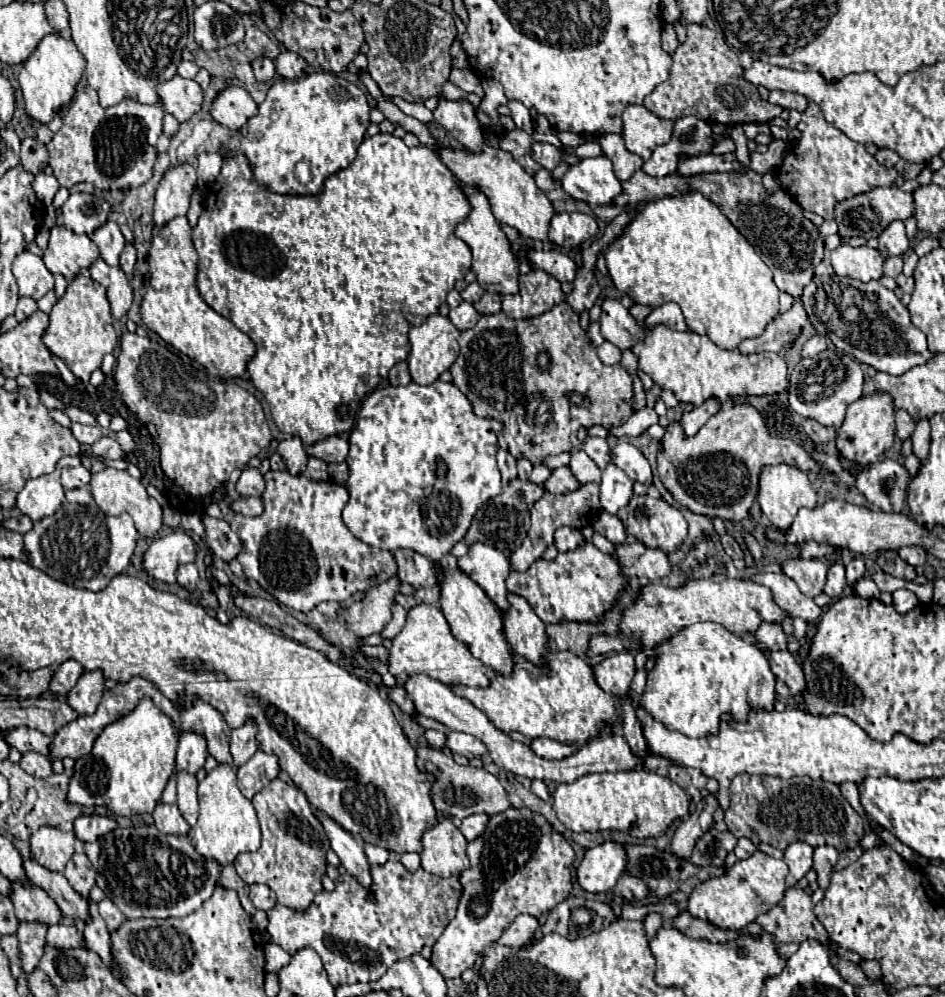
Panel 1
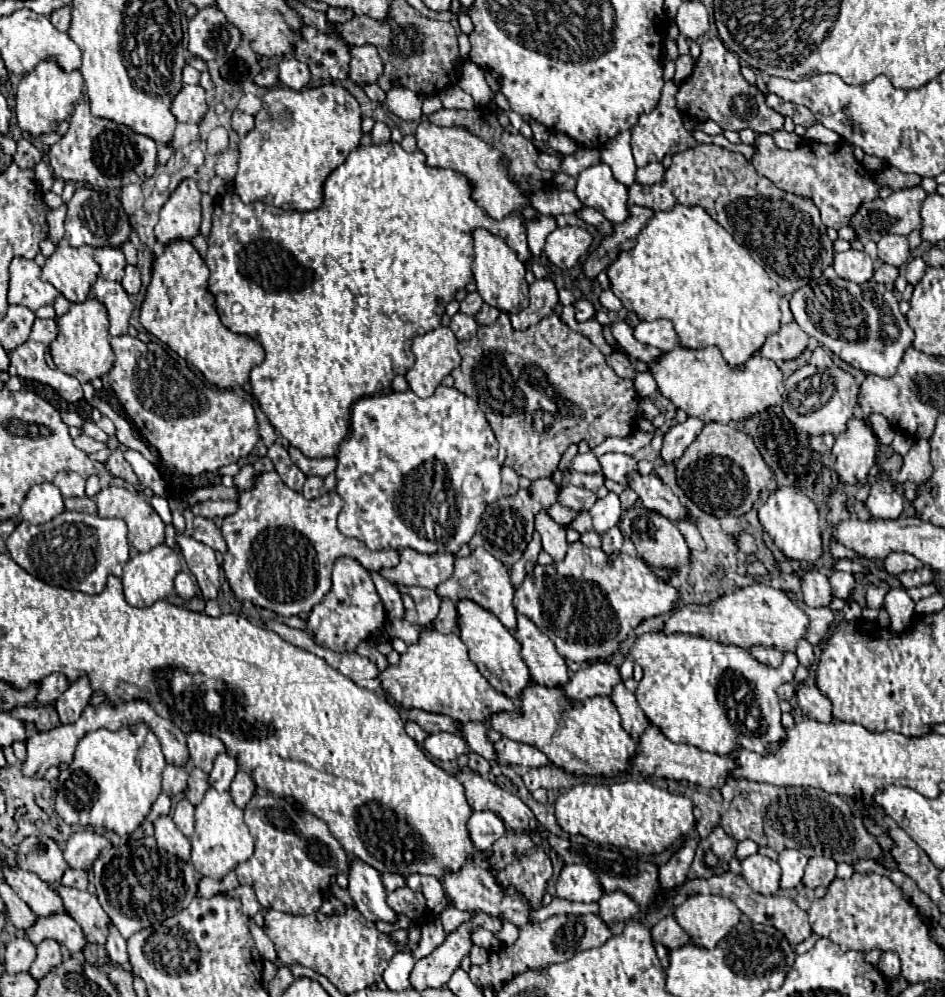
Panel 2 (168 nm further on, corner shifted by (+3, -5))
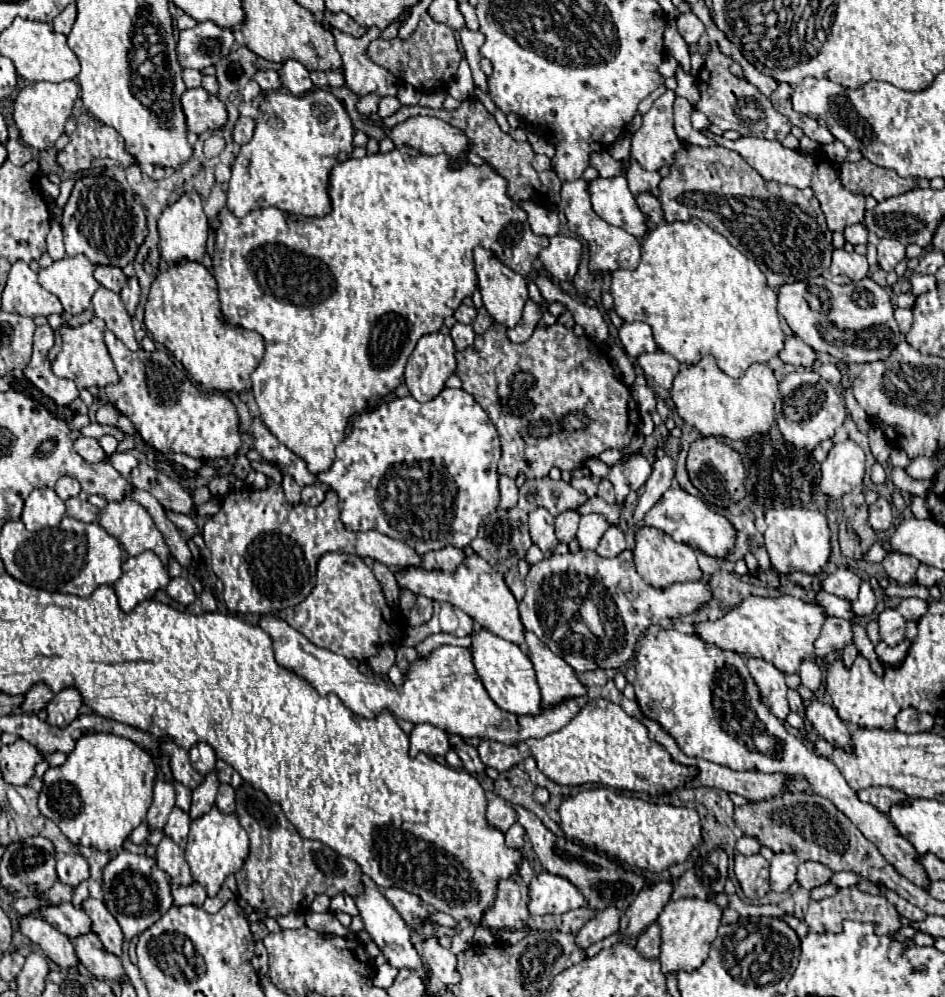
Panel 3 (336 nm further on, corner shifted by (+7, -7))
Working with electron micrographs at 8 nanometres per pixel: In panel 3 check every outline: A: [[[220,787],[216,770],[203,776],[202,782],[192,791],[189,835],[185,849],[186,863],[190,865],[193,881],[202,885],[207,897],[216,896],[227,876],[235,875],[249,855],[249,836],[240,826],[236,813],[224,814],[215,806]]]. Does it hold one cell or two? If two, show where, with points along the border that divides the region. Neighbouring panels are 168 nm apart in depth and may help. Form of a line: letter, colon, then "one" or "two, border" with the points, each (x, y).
A: two, border (214, 805), (202, 815), (194, 816), (191, 819)

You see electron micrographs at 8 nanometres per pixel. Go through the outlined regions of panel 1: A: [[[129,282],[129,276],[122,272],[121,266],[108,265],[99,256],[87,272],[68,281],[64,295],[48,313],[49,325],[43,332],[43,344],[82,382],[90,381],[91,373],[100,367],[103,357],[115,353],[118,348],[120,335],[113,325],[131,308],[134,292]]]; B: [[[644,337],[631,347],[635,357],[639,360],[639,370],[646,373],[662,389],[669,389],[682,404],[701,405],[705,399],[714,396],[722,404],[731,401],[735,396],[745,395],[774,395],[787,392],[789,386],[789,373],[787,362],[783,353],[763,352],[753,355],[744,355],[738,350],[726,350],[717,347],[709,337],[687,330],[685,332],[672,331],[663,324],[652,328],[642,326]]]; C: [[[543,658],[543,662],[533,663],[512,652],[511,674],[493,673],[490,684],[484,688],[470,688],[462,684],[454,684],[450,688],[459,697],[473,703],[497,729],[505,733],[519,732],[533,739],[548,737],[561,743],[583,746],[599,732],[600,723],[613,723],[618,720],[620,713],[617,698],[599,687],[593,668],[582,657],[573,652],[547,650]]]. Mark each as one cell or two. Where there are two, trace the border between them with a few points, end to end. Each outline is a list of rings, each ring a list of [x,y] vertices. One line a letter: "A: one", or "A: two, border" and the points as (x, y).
A: two, border (85, 272), (105, 289), (109, 309), (115, 320)
B: one
C: one

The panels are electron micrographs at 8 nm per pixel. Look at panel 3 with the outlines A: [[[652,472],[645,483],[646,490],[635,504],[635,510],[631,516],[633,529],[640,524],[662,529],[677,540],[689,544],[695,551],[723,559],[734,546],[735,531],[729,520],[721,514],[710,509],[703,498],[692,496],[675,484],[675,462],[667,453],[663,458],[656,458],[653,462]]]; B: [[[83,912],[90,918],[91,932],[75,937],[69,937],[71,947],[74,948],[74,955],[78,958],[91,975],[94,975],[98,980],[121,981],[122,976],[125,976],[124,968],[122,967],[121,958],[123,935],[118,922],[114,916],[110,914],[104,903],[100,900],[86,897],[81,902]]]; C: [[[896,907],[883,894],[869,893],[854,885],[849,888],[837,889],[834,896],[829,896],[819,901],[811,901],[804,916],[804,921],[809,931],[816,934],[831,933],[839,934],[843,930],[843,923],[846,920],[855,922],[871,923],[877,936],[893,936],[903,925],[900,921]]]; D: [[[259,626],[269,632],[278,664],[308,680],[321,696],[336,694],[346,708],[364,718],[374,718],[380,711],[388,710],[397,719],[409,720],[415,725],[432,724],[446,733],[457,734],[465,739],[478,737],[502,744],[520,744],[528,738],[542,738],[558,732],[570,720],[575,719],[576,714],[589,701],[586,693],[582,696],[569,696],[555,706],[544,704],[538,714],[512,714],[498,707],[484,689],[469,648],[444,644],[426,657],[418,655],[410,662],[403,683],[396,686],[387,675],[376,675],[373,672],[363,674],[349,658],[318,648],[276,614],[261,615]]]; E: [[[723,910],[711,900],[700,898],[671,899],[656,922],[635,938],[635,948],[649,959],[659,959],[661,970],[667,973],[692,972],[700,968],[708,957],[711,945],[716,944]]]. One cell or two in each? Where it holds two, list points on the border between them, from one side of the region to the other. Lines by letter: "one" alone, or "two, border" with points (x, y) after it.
A: two, border (674, 485), (668, 487), (645, 512), (642, 523)
B: two, border (91, 930), (105, 949), (119, 956)
C: one
D: one
E: two, border (657, 920), (660, 932), (659, 958)

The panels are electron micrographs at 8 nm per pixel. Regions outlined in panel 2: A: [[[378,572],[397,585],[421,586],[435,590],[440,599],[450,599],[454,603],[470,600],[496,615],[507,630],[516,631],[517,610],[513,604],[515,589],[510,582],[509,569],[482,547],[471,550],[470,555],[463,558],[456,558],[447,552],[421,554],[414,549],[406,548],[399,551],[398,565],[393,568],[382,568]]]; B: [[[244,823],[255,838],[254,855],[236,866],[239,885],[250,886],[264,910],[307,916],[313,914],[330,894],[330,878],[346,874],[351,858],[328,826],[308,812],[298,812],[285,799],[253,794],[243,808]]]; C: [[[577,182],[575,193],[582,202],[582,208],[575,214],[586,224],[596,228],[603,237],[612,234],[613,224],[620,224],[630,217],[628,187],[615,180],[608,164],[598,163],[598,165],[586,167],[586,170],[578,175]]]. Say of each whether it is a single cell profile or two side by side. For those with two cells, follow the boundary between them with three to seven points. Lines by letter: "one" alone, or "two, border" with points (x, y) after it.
A: two, border (456, 558), (453, 571), (435, 589)
B: one
C: two, border (582, 205), (590, 205), (597, 209), (613, 223)

